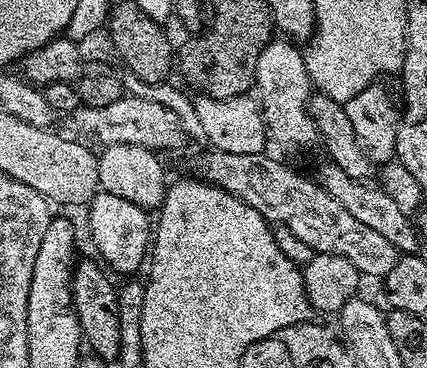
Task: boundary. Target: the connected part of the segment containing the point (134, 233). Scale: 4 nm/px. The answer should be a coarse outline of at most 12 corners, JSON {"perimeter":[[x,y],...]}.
{"perimeter":[[121,197],[87,204],[96,258],[114,276],[142,270],[151,219]]}

